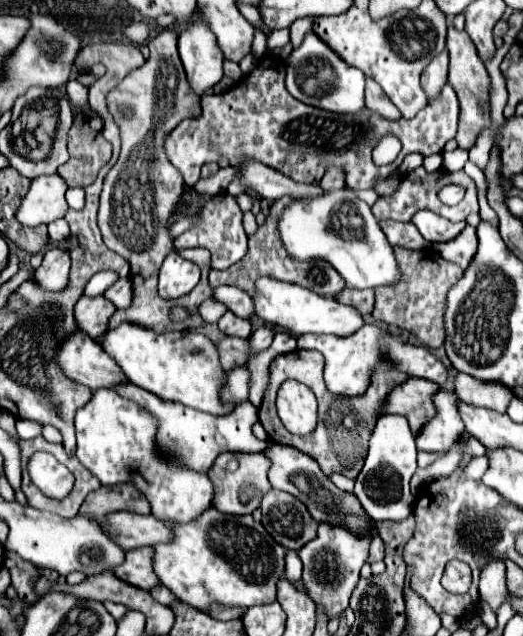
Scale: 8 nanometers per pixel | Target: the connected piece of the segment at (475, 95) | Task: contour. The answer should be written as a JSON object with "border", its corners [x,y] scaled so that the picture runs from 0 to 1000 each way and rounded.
{"border":[[[857,35],[857,66],[853,66],[857,85],[860,85],[860,116],[857,116],[857,129],[868,135],[876,157],[880,157],[880,195],[876,195],[876,211],[872,211],[872,223],[880,233],[902,233],[910,214],[918,211],[922,201],[937,198],[937,176],[925,173],[925,154],[918,154],[918,148],[933,151],[937,142],[937,119],[925,107],[925,101],[918,97],[906,66],[895,60],[891,50],[876,50],[868,44],[864,35]]]}

